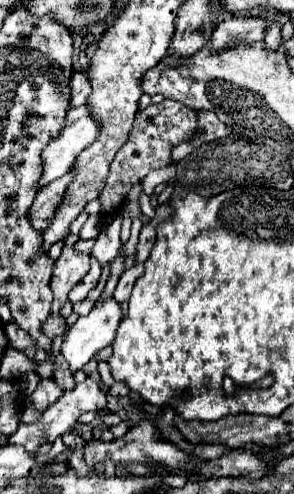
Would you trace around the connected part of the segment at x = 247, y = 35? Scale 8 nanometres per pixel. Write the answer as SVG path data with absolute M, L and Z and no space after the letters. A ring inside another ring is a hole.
M230 17L214 29L210 37L212 49L224 49L228 45L236 45L238 41L262 41L266 29L268 23L264 17Z

